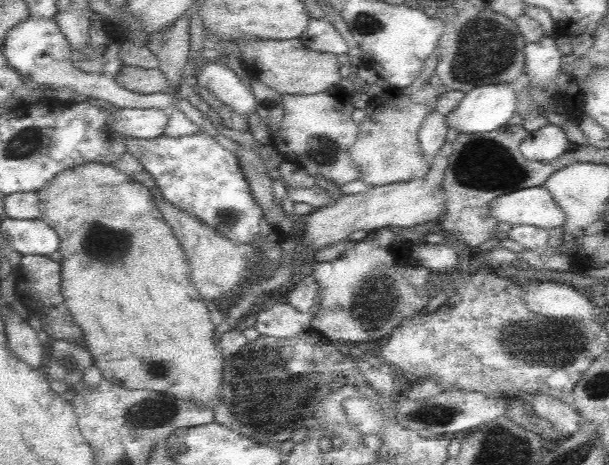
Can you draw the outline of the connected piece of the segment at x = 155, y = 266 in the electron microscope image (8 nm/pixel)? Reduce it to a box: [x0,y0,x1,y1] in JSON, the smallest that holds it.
[37,162,226,412]

